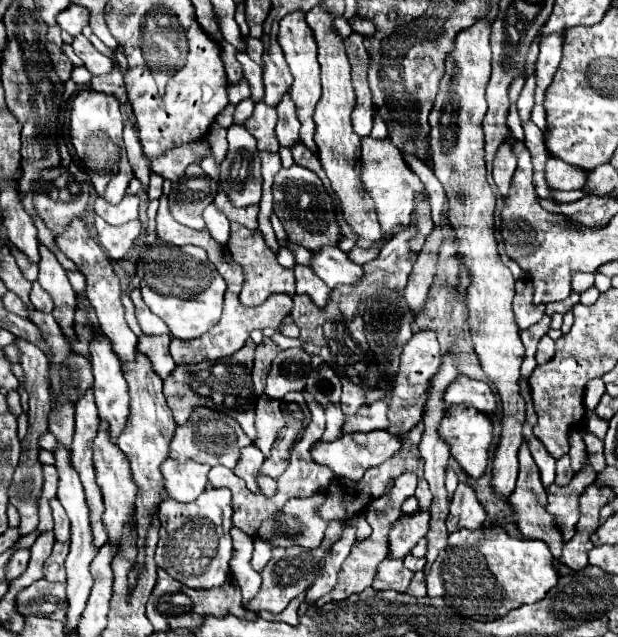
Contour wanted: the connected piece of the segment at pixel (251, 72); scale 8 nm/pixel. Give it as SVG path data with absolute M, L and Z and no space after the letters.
M237 52L237 58L239 58L239 62L243 64L243 76L245 76L245 80L249 82L249 86L251 86L251 90L253 90L251 100L253 100L253 102L263 100L265 86L261 86L261 74L263 74L261 66L257 66L255 62L251 62L251 58L247 56L247 52Z

